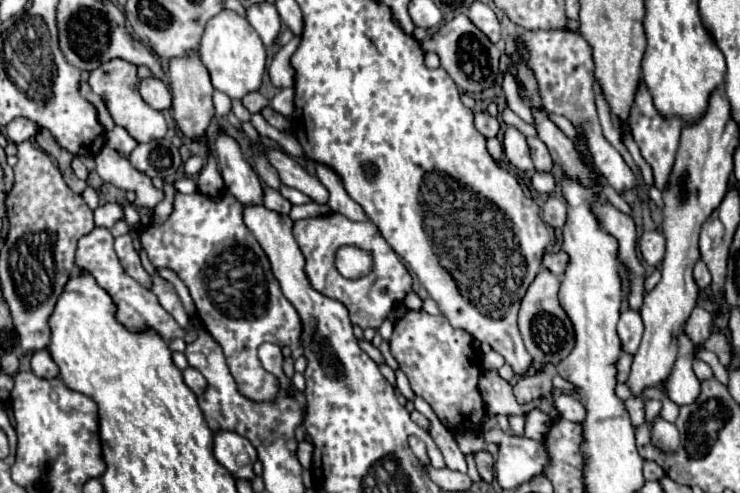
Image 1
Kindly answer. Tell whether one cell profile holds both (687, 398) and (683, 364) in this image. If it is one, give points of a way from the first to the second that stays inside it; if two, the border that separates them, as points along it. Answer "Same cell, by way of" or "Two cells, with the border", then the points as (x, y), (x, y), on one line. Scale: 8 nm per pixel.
Same cell, by way of (686, 381)

